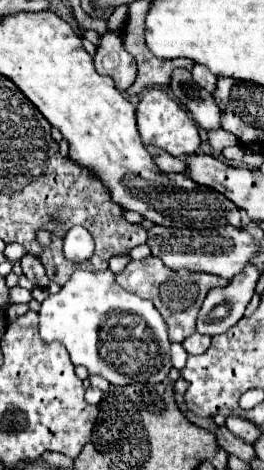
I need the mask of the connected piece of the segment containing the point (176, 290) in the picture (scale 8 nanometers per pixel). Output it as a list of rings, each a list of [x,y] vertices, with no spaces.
[[[149,256],[145,260],[131,260],[127,264],[127,268],[117,274],[117,282],[125,290],[129,290],[141,298],[151,300],[169,326],[171,342],[183,342],[187,336],[195,334],[195,320],[197,320],[199,308],[201,308],[207,292],[215,286],[227,286],[231,280],[219,278],[215,274],[173,272],[167,266],[163,266],[163,262],[159,258]]]

